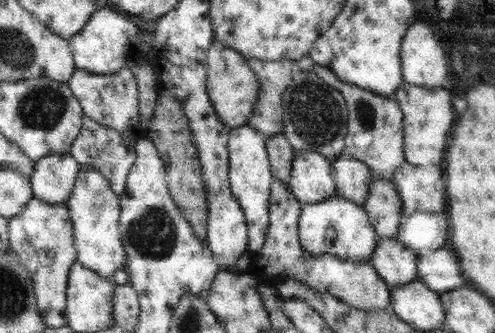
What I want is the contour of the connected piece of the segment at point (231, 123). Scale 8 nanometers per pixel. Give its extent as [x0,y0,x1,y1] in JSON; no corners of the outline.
[206,40,260,128]

